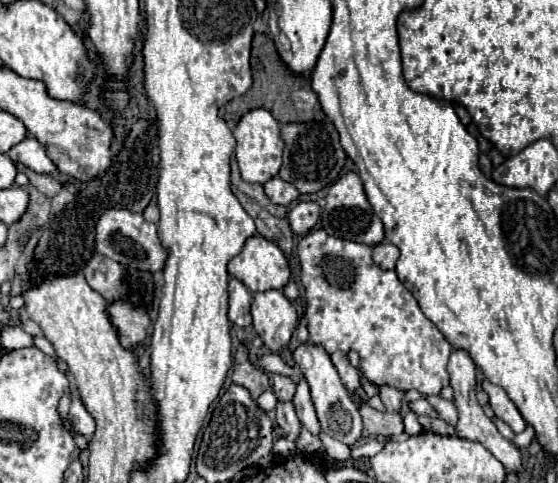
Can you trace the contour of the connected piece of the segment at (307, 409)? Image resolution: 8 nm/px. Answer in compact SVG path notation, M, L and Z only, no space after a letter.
M302 378L302 382L296 386L296 396L294 396L294 408L296 408L296 414L302 422L302 426L312 432L314 436L320 436L322 428L320 428L320 422L316 418L316 412L314 412L314 404L312 404L312 398L310 398L310 388L306 384L306 380Z

